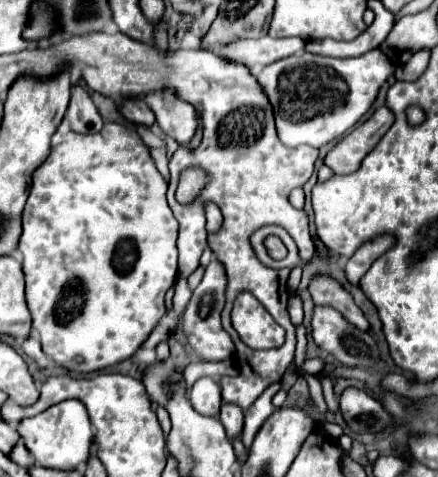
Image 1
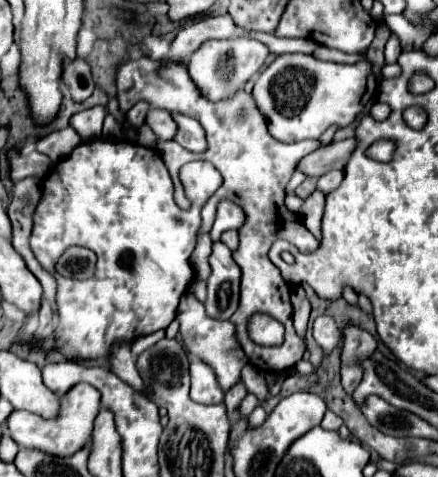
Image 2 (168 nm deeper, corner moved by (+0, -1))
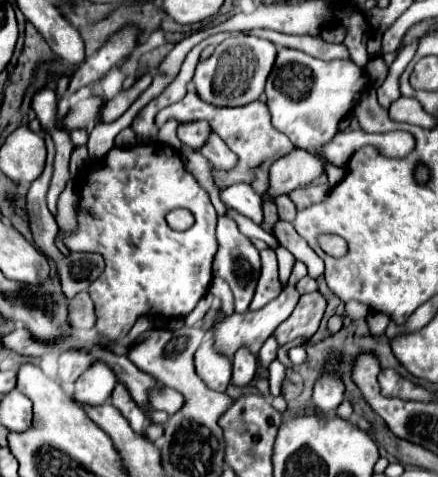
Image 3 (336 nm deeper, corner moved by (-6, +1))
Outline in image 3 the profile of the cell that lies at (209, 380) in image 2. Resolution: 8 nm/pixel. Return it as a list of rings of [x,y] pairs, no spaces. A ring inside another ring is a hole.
[[[204,341],[200,349],[194,355],[194,365],[198,377],[214,391],[226,391],[230,385],[230,375],[232,375],[232,363],[228,357],[216,353],[212,347],[212,341]]]

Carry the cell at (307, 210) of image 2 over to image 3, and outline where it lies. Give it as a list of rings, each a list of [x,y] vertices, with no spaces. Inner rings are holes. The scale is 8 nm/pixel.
[[[280,49],[272,73],[268,75],[266,105],[270,109],[274,129],[284,133],[298,149],[306,150],[325,161],[329,191],[343,180],[345,170],[326,161],[320,153],[320,145],[328,143],[336,135],[338,121],[342,121],[356,107],[368,83],[368,73],[350,59],[322,61],[298,49]]]

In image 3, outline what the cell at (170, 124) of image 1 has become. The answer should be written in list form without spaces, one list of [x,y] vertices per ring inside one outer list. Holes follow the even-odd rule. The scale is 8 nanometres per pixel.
[[[212,131],[212,137],[202,145],[200,153],[218,169],[232,169],[236,165],[236,155],[226,147],[226,143]]]

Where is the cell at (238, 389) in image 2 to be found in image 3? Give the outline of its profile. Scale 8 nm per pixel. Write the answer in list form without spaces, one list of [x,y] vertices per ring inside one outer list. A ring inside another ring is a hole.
[[[240,349],[232,359],[232,385],[246,387],[256,373],[256,357],[248,349]]]

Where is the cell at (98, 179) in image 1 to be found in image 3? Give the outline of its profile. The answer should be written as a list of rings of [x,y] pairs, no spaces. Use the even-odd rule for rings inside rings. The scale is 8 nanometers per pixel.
[[[138,143],[138,145],[132,145],[132,147],[112,147],[104,159],[100,161],[90,161],[88,167],[76,177],[76,183],[78,183],[78,191],[80,191],[80,203],[76,207],[76,229],[70,231],[70,233],[62,233],[62,243],[64,247],[68,247],[70,251],[94,251],[94,253],[100,253],[104,259],[106,259],[106,269],[104,273],[88,287],[88,293],[94,301],[94,311],[96,311],[96,333],[106,339],[106,341],[118,341],[118,339],[124,339],[128,329],[132,329],[132,325],[136,323],[136,319],[140,315],[160,315],[160,319],[164,321],[172,321],[172,319],[184,319],[188,313],[192,313],[192,309],[198,305],[198,301],[206,295],[208,287],[210,287],[210,281],[212,281],[212,259],[214,259],[214,253],[216,253],[216,235],[214,235],[214,229],[216,229],[216,211],[208,199],[208,193],[200,187],[200,183],[194,179],[194,175],[184,167],[182,159],[180,159],[180,153],[174,151],[172,147],[164,145],[164,143]],[[174,207],[186,207],[194,213],[194,225],[188,229],[188,231],[174,231],[168,227],[166,223],[166,213],[172,211]]]

